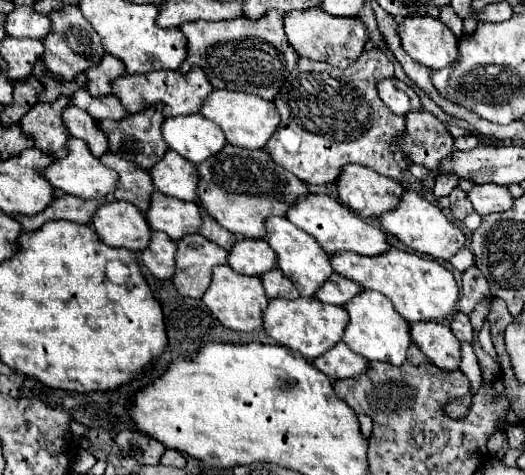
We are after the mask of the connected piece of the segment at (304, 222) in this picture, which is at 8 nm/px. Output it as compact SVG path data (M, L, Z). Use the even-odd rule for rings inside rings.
M308 195L306 199L298 201L290 211L288 211L288 221L292 221L296 227L302 231L310 233L320 241L320 245L328 253L340 253L340 251L352 251L358 255L366 257L376 257L382 255L384 251L390 249L388 237L380 227L374 227L366 223L362 217L352 213L348 207L344 207L340 201L328 197L328 195Z

